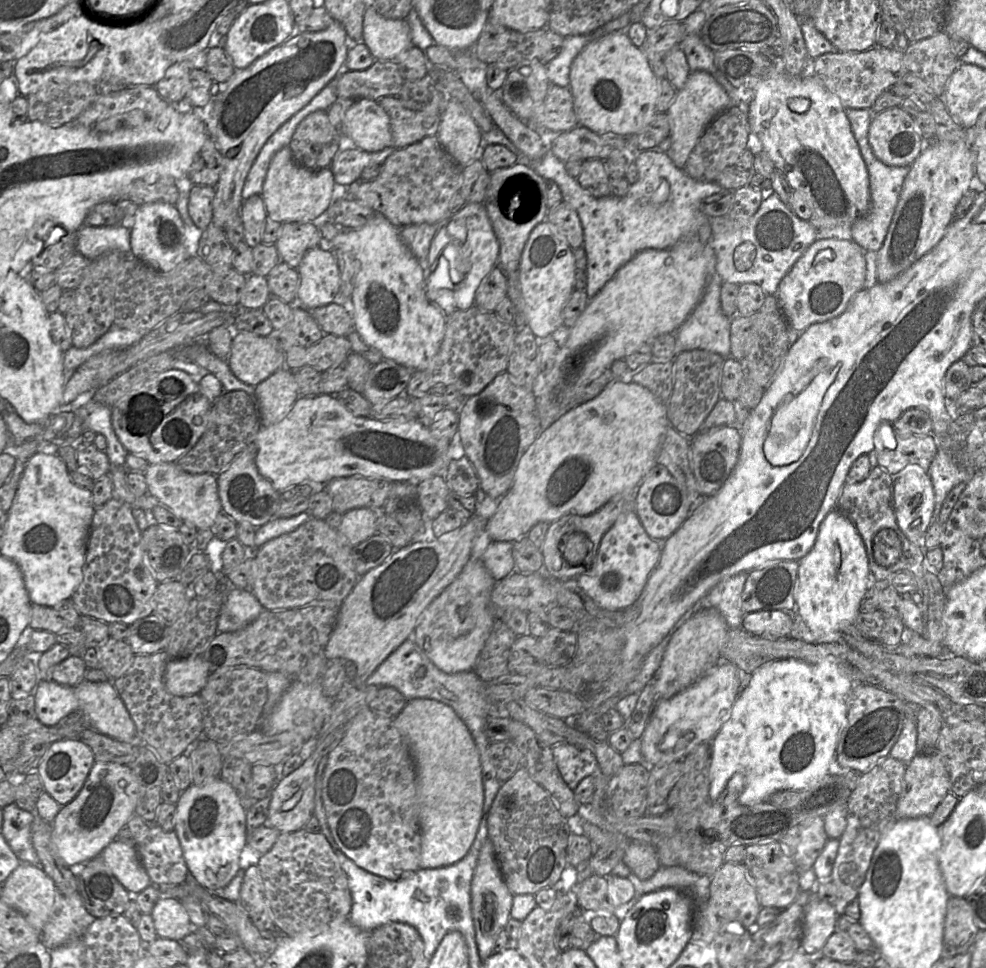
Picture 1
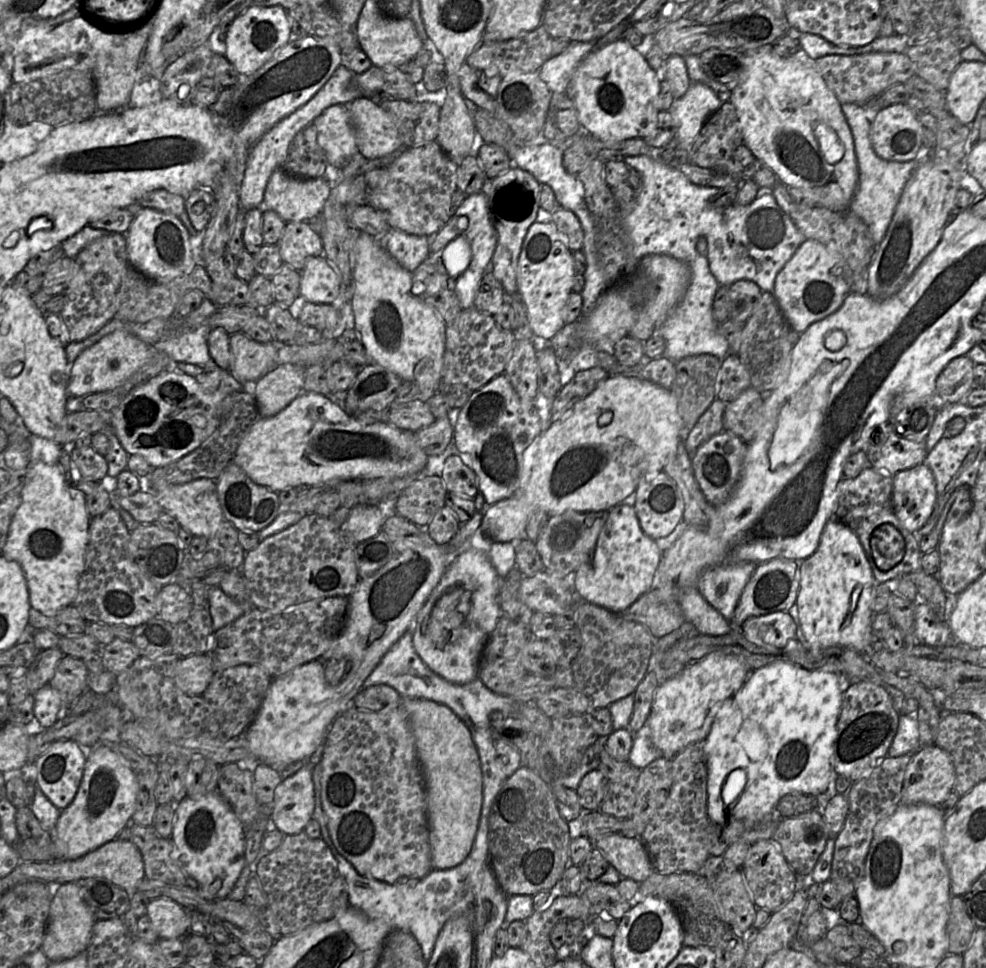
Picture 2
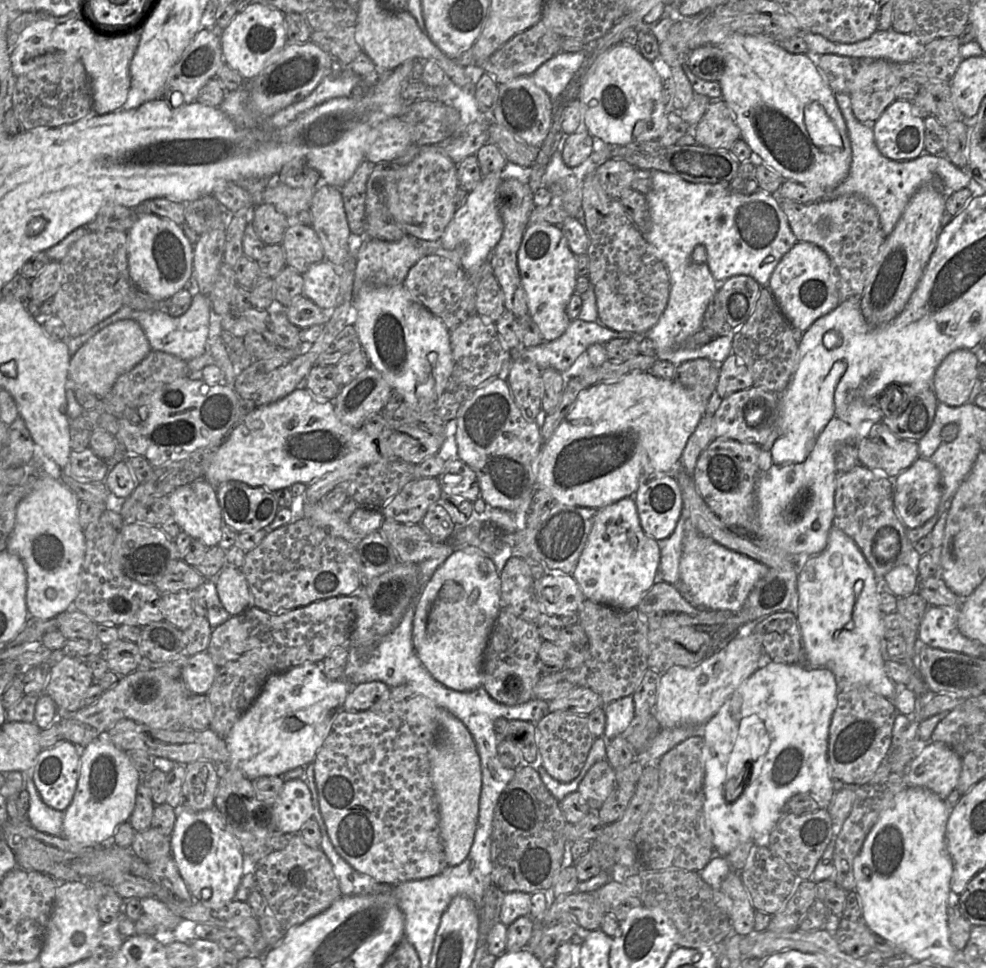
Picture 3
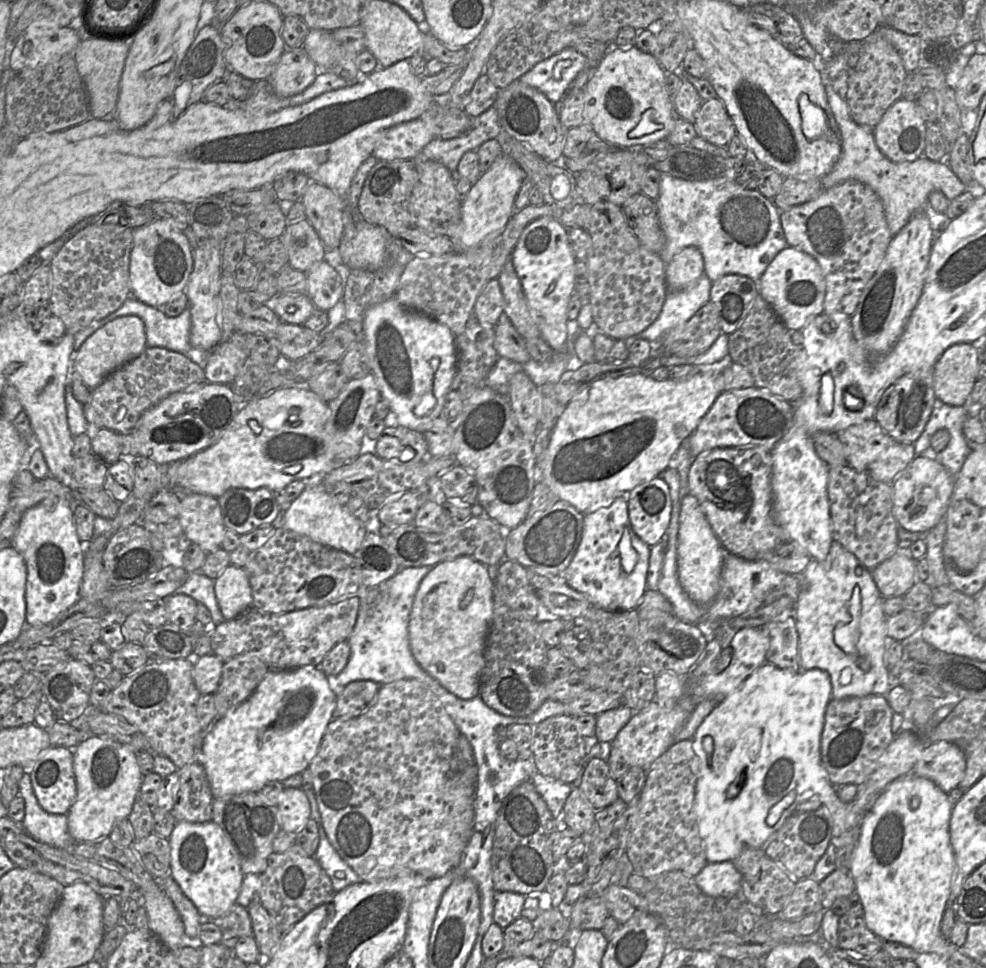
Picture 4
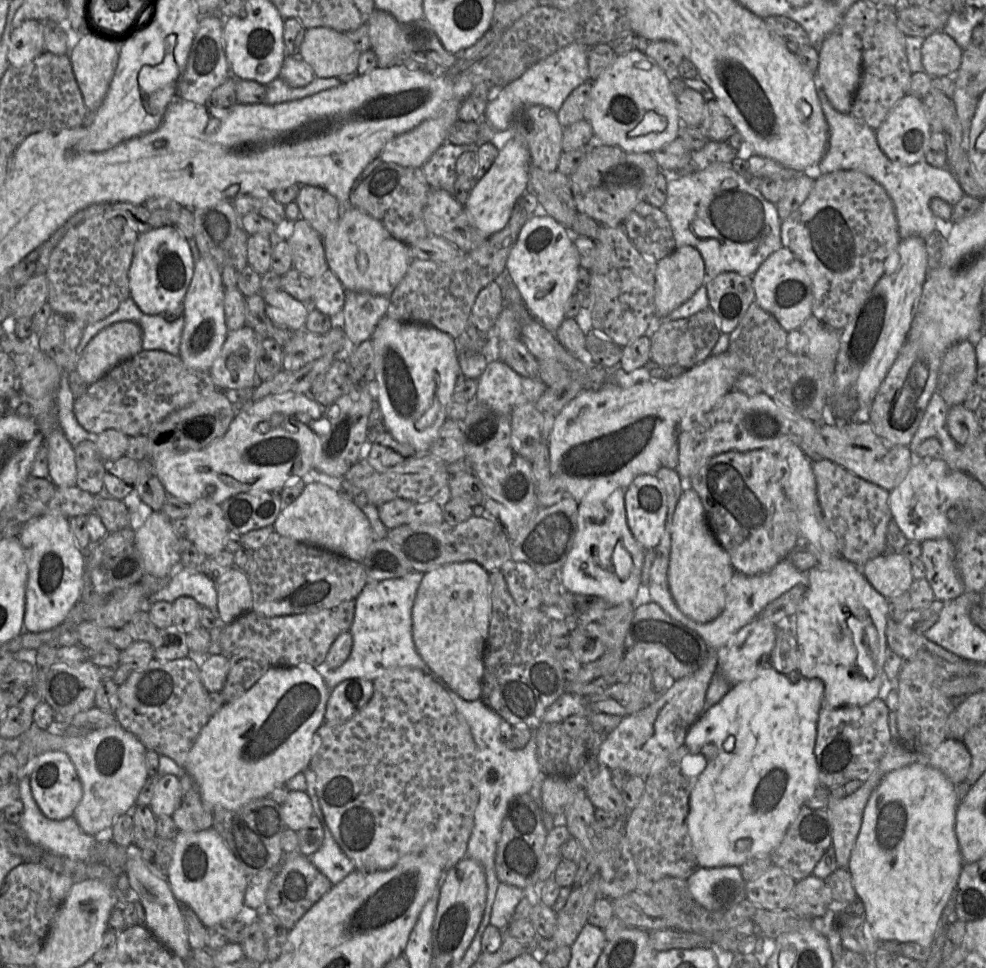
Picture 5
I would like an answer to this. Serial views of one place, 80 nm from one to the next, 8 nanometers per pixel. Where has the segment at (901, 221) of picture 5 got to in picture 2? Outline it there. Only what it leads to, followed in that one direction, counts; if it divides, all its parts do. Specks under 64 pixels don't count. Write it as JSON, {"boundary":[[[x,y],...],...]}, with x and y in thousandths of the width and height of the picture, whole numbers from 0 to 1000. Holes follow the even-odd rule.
{"boundary":[[[869,106],[853,107],[854,116],[863,133],[871,176],[871,187],[861,217],[872,224],[880,233],[885,249],[890,254],[897,247],[907,223],[916,196],[932,169],[941,163],[949,163],[950,159],[937,156],[930,165],[921,167],[901,166],[892,163],[885,154],[882,135],[884,129],[883,115]]]}

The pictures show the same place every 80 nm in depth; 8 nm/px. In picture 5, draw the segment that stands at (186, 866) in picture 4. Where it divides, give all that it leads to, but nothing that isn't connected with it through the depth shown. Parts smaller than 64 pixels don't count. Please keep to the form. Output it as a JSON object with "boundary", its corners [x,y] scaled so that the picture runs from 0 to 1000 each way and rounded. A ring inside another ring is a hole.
{"boundary":[[[216,855],[198,861],[180,860],[168,909],[180,931],[192,936],[209,959],[230,956],[245,947],[252,908],[235,879]]]}

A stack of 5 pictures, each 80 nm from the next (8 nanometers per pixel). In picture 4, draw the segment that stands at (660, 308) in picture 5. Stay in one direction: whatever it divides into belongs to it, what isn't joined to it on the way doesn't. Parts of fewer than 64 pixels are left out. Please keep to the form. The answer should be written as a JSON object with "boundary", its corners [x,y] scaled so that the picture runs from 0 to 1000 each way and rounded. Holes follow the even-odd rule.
{"boundary":[[[703,254],[693,256],[674,275],[676,303],[696,299],[713,282],[714,270],[710,258]]]}

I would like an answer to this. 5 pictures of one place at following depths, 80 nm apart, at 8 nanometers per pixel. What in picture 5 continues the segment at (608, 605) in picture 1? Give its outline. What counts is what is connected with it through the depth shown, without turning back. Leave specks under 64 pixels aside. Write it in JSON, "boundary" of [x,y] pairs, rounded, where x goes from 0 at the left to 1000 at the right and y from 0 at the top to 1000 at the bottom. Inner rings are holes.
{"boundary":[[[632,504],[614,517],[589,518],[581,565],[568,588],[570,606],[583,614],[610,617],[621,625],[641,623],[650,603],[653,574],[636,540]]]}

